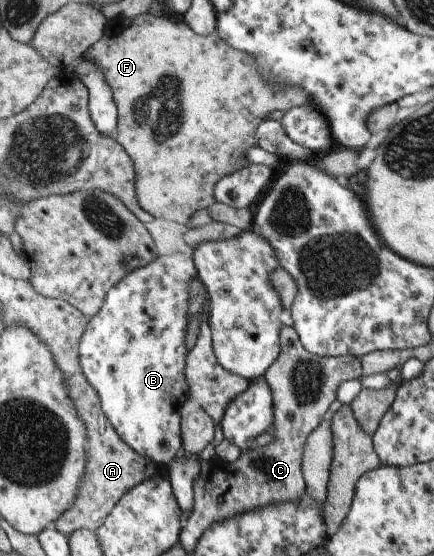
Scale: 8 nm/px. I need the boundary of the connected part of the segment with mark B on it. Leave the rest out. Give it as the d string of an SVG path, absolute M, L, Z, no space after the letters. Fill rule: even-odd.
M180 253L158 255L144 268L130 271L107 292L101 307L87 319L78 345L82 372L97 392L101 409L119 439L136 455L162 465L184 454L179 425L179 408L188 399L183 375L187 348L183 338L189 303L188 283L196 276L191 256Z

